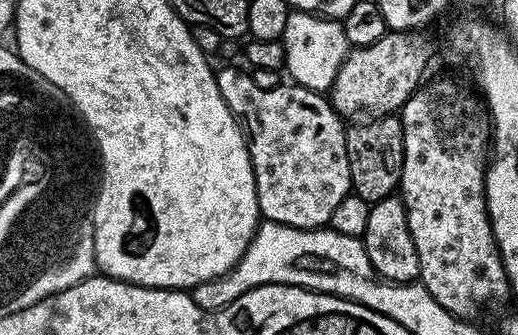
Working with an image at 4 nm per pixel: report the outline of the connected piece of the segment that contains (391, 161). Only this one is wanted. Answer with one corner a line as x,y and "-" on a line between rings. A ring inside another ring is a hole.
381,114
369,117
367,120
356,120
345,129
344,135
346,136
346,160
350,164
351,193
362,196
362,200
371,203
393,197
400,184
404,159
404,128
399,117
396,114

